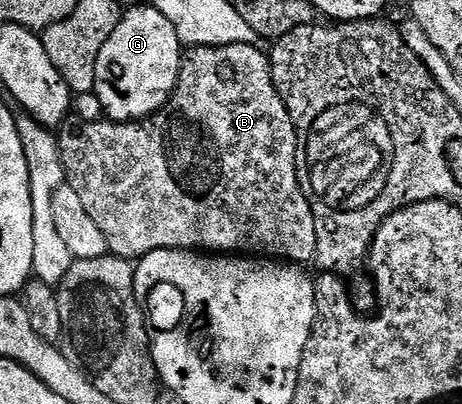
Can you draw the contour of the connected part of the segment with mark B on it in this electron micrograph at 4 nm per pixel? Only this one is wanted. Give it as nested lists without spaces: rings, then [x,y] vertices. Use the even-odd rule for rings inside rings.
[[[228,44],[222,48],[193,48],[191,54],[197,60],[182,63],[181,73],[177,79],[177,88],[173,91],[173,99],[169,101],[167,107],[160,114],[154,115],[152,118],[146,119],[144,122],[98,122],[95,124],[78,123],[78,128],[64,129],[65,137],[61,136],[59,143],[61,146],[61,161],[65,167],[65,183],[71,186],[71,190],[75,190],[75,194],[79,194],[79,202],[83,202],[83,210],[87,210],[87,214],[91,214],[95,226],[99,226],[99,230],[103,230],[103,234],[107,238],[107,246],[112,255],[119,256],[123,260],[130,262],[136,261],[142,256],[146,256],[149,252],[154,252],[160,248],[180,248],[182,250],[208,250],[213,254],[260,254],[265,258],[276,258],[281,262],[292,262],[297,266],[305,266],[316,257],[317,254],[317,235],[315,234],[315,218],[313,211],[309,205],[309,200],[303,194],[301,183],[297,177],[297,131],[291,122],[291,114],[287,110],[287,106],[281,100],[281,95],[277,93],[277,89],[273,87],[273,70],[271,60],[268,55],[265,56],[260,52],[260,47],[252,44]]]

